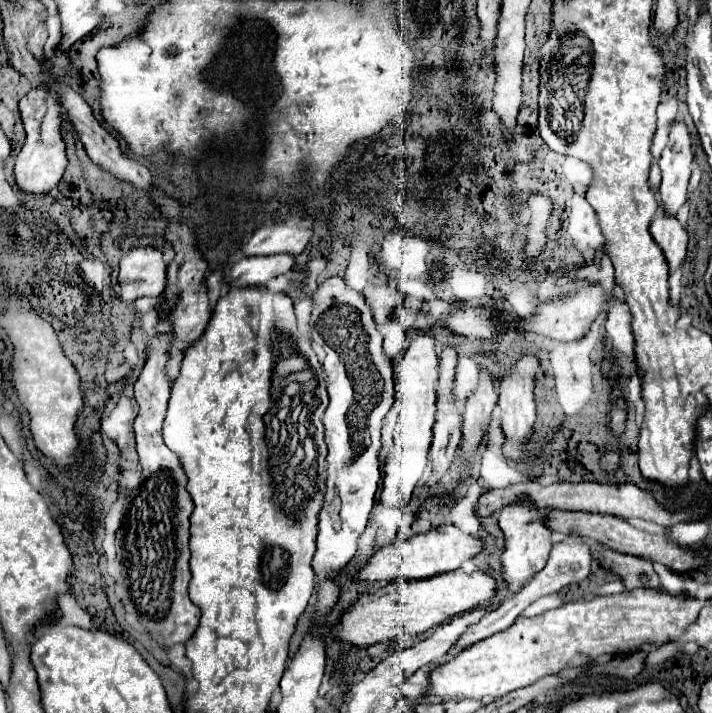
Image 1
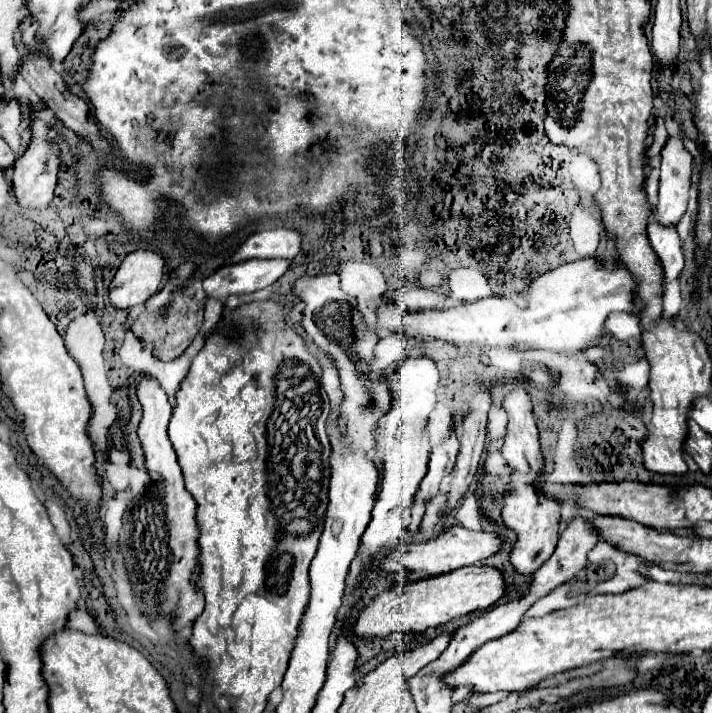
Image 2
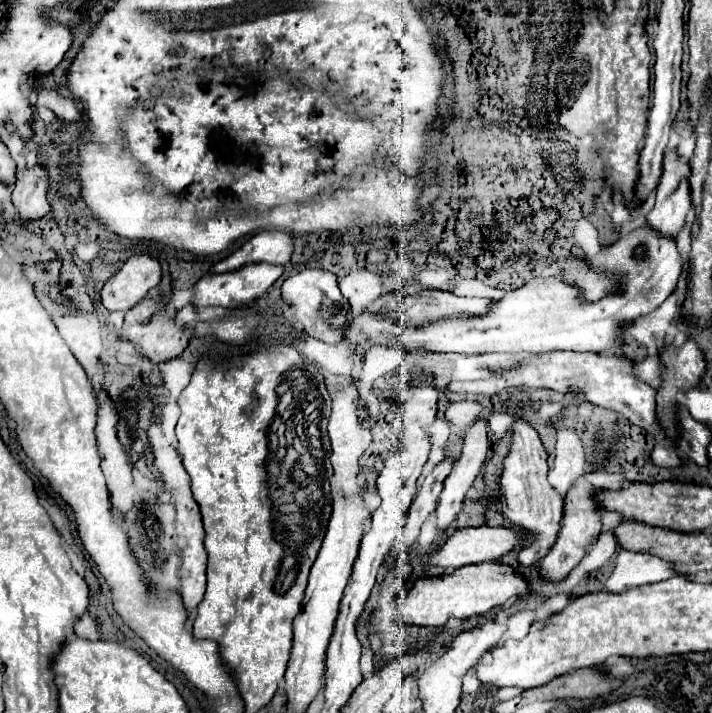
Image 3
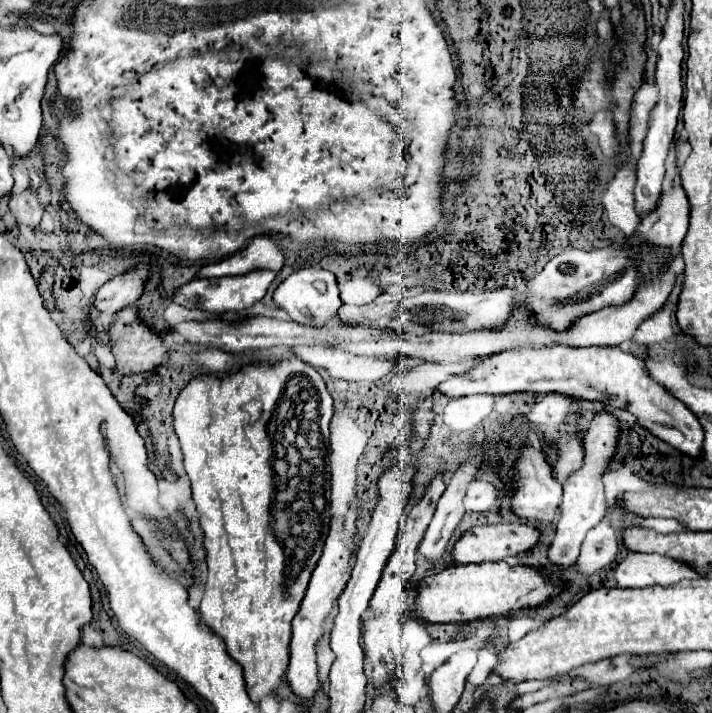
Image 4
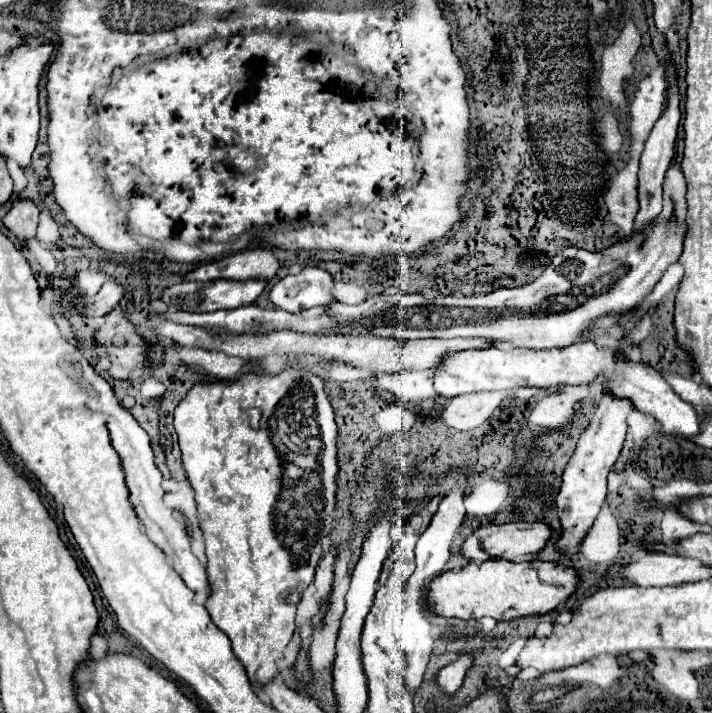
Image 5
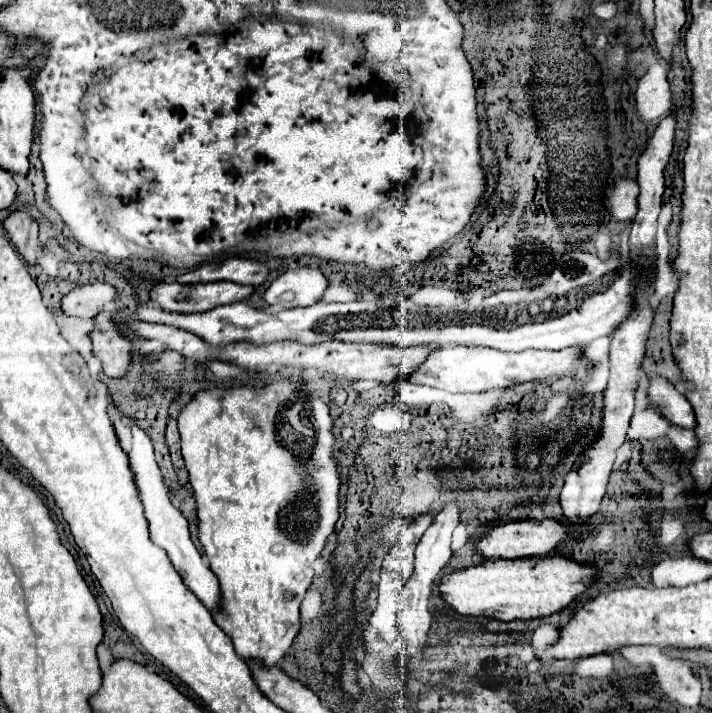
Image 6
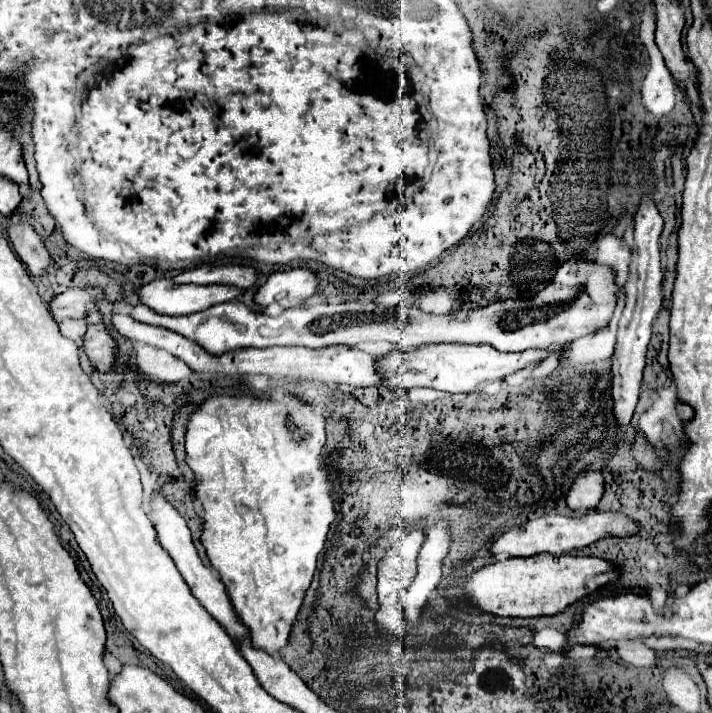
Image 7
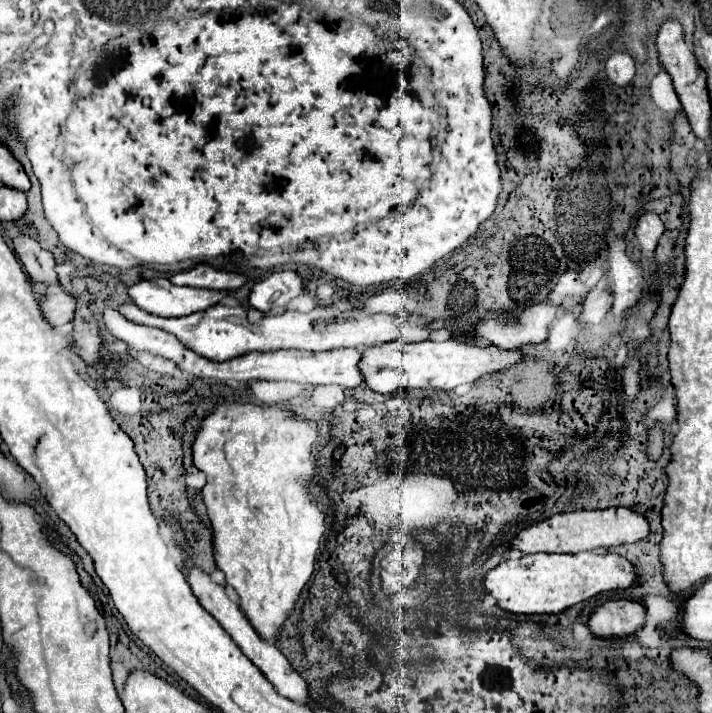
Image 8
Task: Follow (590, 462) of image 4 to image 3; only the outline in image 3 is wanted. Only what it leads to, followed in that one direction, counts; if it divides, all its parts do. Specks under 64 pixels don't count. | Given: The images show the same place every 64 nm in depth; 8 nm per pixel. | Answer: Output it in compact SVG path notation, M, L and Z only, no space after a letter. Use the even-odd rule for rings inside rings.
M578 478L572 484L572 488L568 490L566 504L564 504L564 508L566 508L564 526L558 532L558 538L556 538L556 544L552 546L552 552L540 562L538 572L540 572L542 582L548 582L548 584L562 582L580 564L580 560L586 554L586 546L590 546L594 536L600 534L602 522L600 522L600 508L594 502L594 492L596 492L596 488L590 482L586 482L584 478Z

